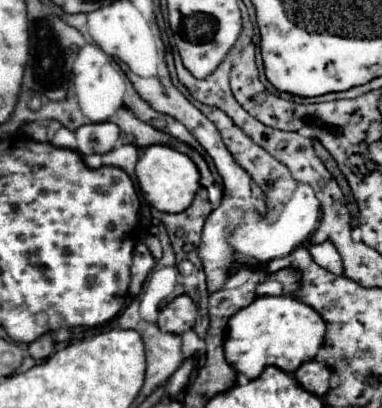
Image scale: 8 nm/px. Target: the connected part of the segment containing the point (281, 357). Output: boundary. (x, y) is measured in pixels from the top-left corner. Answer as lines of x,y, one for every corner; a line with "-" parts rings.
260,296
230,318
224,356
248,380
258,378
266,366
276,366
292,374
300,364
316,356
324,340
324,330
326,326
320,314
302,300
294,296

